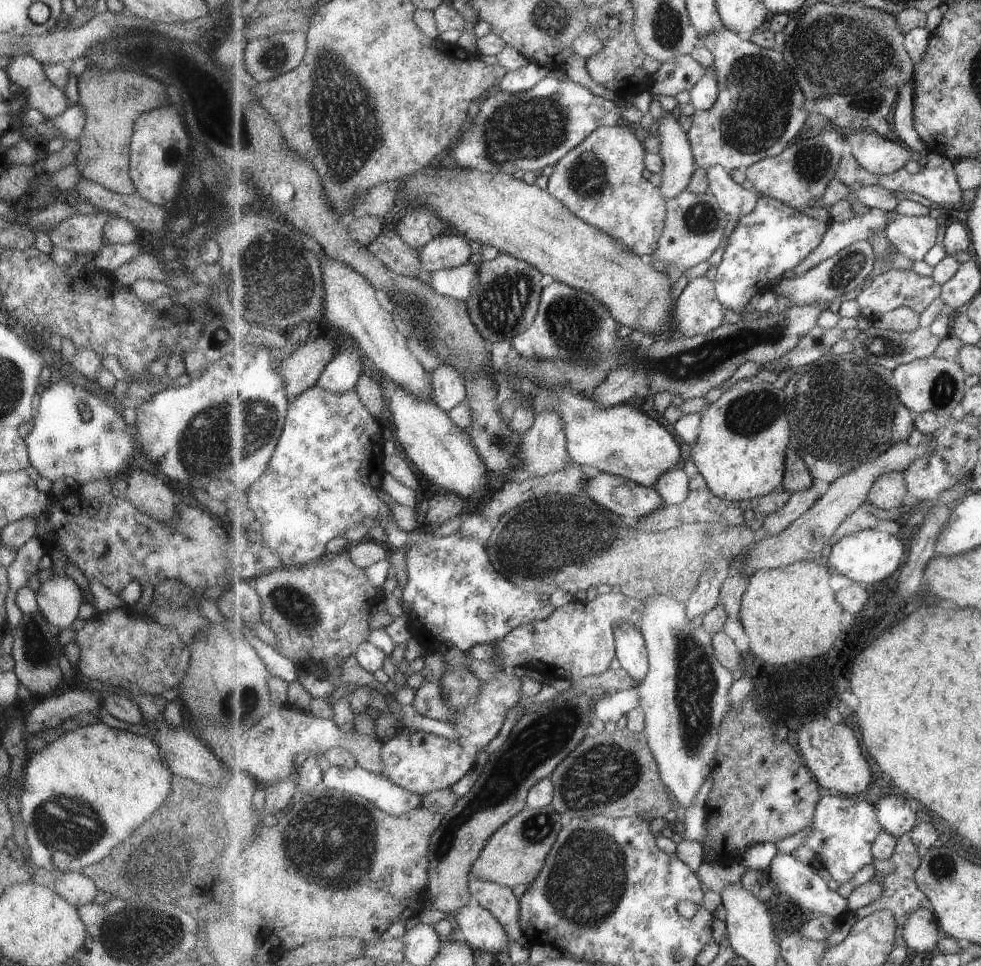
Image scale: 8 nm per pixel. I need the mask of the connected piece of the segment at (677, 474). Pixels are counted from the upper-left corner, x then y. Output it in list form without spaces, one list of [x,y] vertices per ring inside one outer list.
[[[684,466],[672,468],[657,480],[653,488],[663,497],[665,504],[678,505],[689,496],[691,477]]]

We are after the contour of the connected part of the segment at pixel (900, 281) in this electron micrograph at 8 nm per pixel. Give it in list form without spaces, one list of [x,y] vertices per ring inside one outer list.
[[[891,270],[873,278],[869,287],[862,289],[852,297],[857,299],[862,317],[867,323],[872,324],[883,314],[902,307],[913,308],[917,313],[922,313],[933,300],[941,297],[941,288],[942,286],[931,277],[919,276],[912,271]]]

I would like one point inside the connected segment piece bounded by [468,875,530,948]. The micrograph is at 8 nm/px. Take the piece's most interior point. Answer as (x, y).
(500, 900)

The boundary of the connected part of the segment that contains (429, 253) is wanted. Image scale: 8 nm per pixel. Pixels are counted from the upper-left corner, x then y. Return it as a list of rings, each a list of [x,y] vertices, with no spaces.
[[[452,230],[436,236],[420,251],[424,268],[431,274],[443,269],[460,267],[471,260],[469,239]]]

